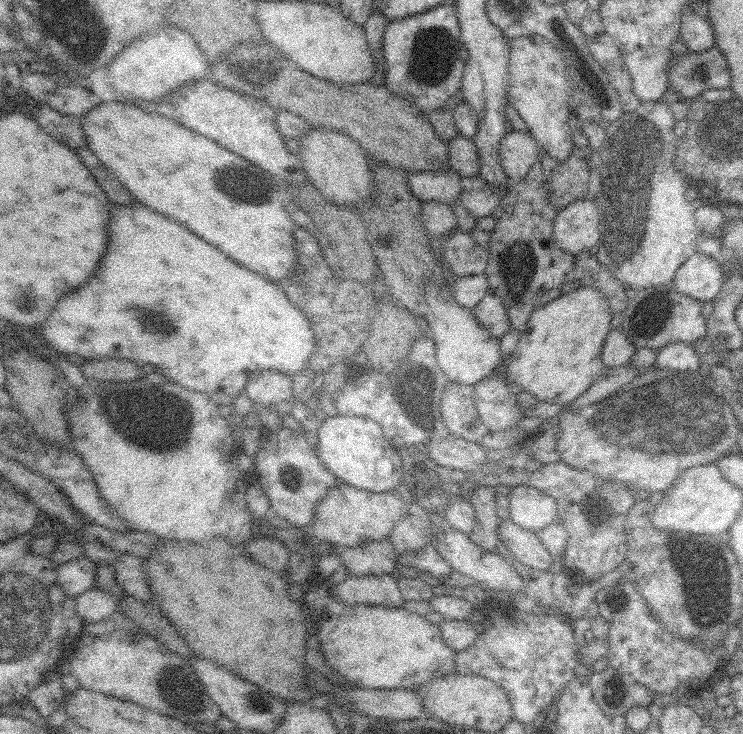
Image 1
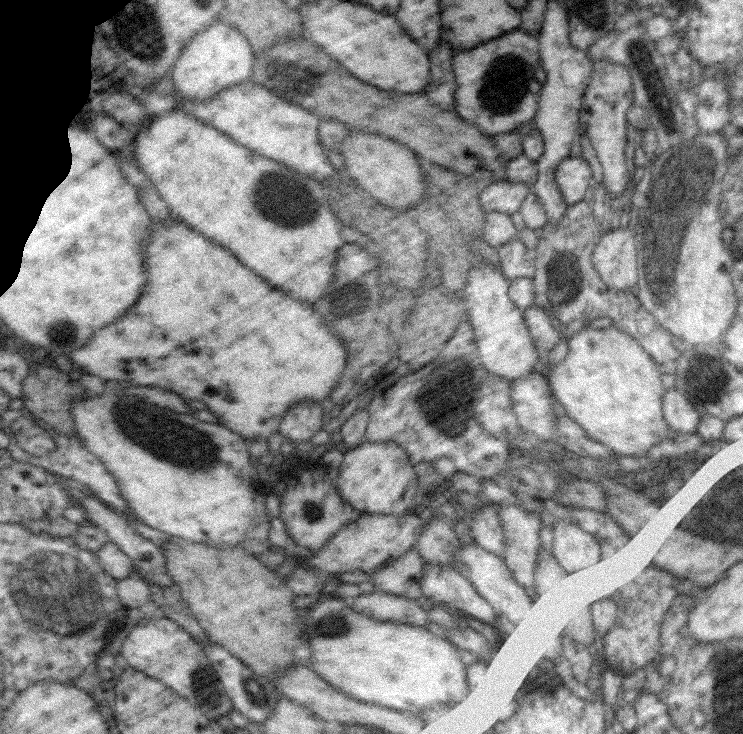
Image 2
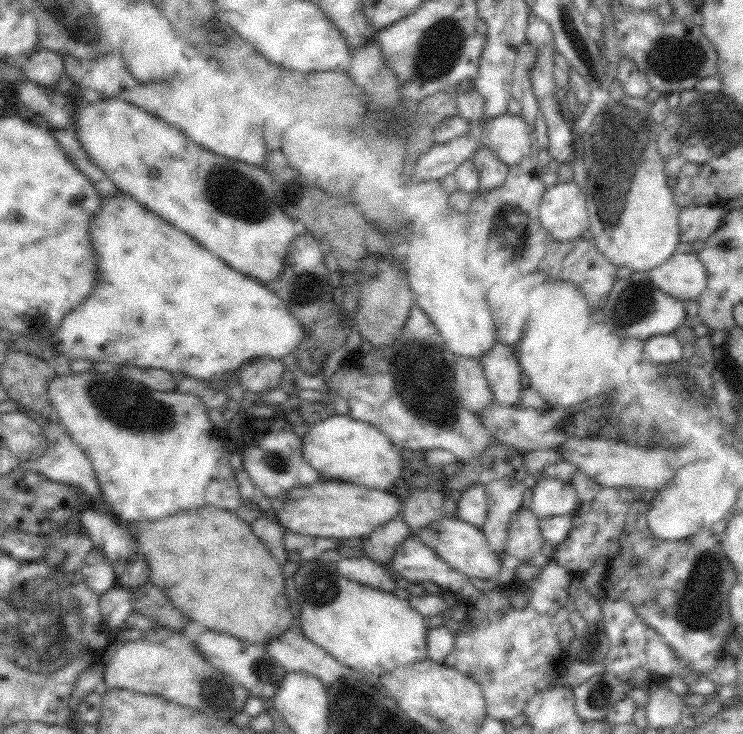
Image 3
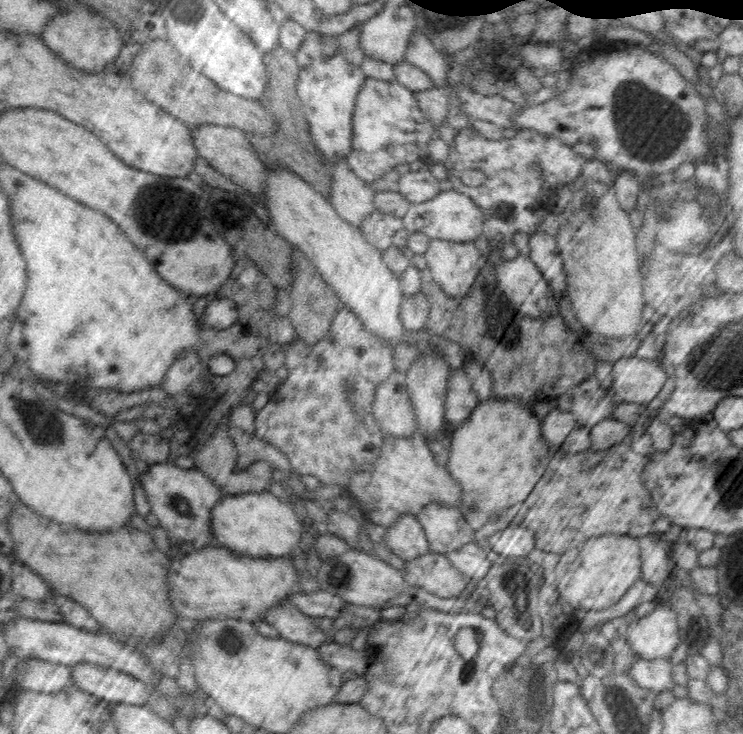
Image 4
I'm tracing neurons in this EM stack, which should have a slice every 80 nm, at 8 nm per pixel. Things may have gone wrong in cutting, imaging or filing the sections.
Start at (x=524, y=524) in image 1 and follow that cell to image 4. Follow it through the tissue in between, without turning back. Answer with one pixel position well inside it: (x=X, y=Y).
(x=515, y=541)

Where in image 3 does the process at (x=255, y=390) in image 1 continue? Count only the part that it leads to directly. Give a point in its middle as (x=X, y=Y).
(x=260, y=375)

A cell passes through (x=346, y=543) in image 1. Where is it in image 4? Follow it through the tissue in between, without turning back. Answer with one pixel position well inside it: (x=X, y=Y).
(x=216, y=583)

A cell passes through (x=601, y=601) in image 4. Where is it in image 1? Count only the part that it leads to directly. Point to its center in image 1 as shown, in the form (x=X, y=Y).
(x=701, y=503)

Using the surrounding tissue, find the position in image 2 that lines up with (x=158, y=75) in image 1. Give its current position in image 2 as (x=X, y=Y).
(x=212, y=89)

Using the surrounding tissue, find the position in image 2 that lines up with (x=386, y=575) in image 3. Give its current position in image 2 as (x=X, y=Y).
(x=411, y=603)

